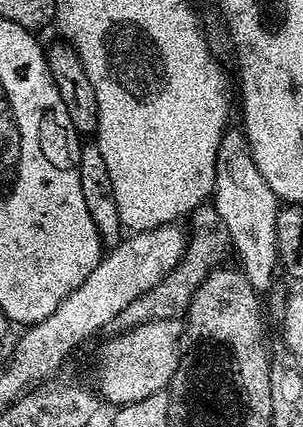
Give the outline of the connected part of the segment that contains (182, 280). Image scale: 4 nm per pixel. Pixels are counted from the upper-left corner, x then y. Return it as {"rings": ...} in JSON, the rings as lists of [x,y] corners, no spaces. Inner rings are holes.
{"rings":[[[215,207],[197,208],[191,213],[191,220],[192,232],[190,230],[190,239],[187,241],[184,257],[150,291],[142,294],[136,301],[130,302],[118,313],[114,321],[117,329],[134,328],[146,320],[171,320],[187,313],[188,306],[192,302],[192,295],[198,290],[200,283],[206,279],[213,268],[219,268],[225,263],[224,255],[230,252],[230,239],[228,230],[221,223],[220,215]]]}

